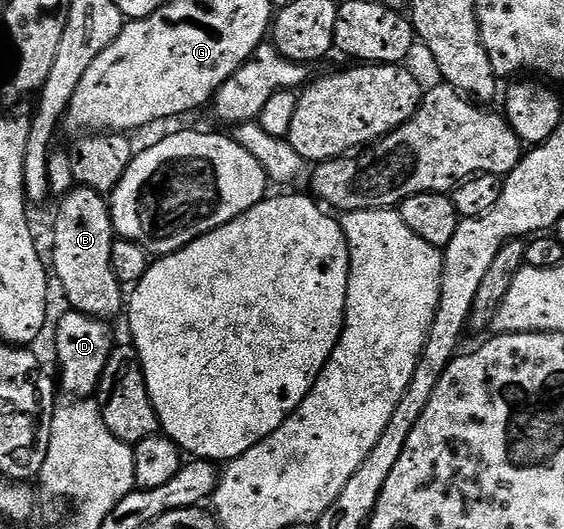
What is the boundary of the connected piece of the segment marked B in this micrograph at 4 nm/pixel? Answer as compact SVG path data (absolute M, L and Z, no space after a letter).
M76 185L63 198L58 199L59 211L55 214L55 247L49 254L49 262L53 267L53 278L59 281L63 294L72 311L77 314L87 314L96 320L112 320L124 313L125 287L117 280L113 272L113 244L117 237L115 225L111 219L111 207L108 199L81 185Z

